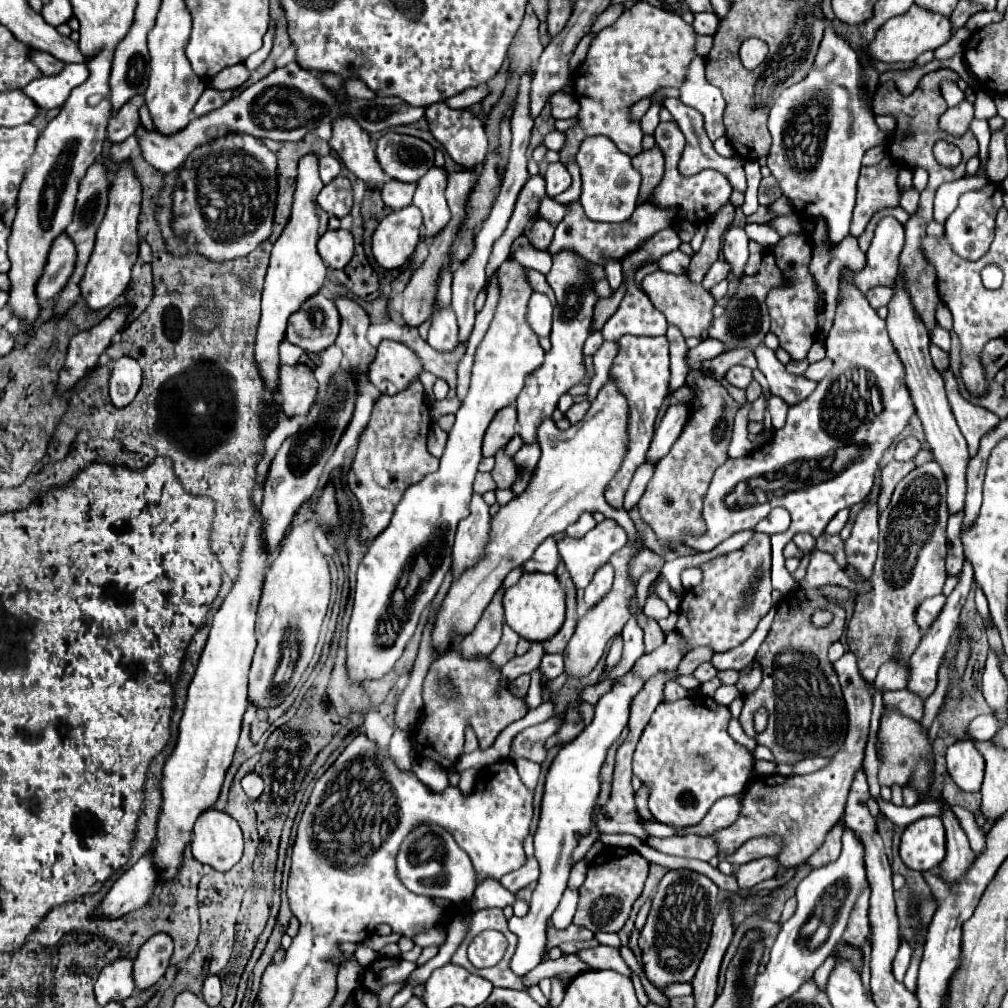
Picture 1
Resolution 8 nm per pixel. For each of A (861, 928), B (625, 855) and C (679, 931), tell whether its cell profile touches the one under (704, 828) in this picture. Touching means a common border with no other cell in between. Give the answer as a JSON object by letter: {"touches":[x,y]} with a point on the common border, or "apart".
{"A":"apart","B":"apart","C":"apart"}

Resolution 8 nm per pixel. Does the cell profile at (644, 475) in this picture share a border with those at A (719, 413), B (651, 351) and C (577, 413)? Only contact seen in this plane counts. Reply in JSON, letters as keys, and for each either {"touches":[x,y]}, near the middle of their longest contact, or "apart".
{"A":{"touches":[647,485]},"B":{"touches":[630,483]},"C":"apart"}

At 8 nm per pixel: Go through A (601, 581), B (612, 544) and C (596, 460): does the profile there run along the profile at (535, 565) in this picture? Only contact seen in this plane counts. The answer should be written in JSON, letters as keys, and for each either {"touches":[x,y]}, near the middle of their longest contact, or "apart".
{"A":"apart","B":{"touches":[558,551]},"C":{"touches":[535,549]}}

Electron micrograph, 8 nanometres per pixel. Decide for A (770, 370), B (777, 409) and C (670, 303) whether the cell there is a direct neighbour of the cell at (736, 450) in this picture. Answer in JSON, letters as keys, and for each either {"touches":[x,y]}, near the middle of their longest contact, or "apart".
{"A":"apart","B":"apart","C":"apart"}

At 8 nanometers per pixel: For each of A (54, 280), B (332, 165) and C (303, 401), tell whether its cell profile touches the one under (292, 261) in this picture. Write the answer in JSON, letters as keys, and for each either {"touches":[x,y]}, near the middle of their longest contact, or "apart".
{"A":"apart","B":{"touches":[319,172]},"C":{"touches":[277,376]}}

